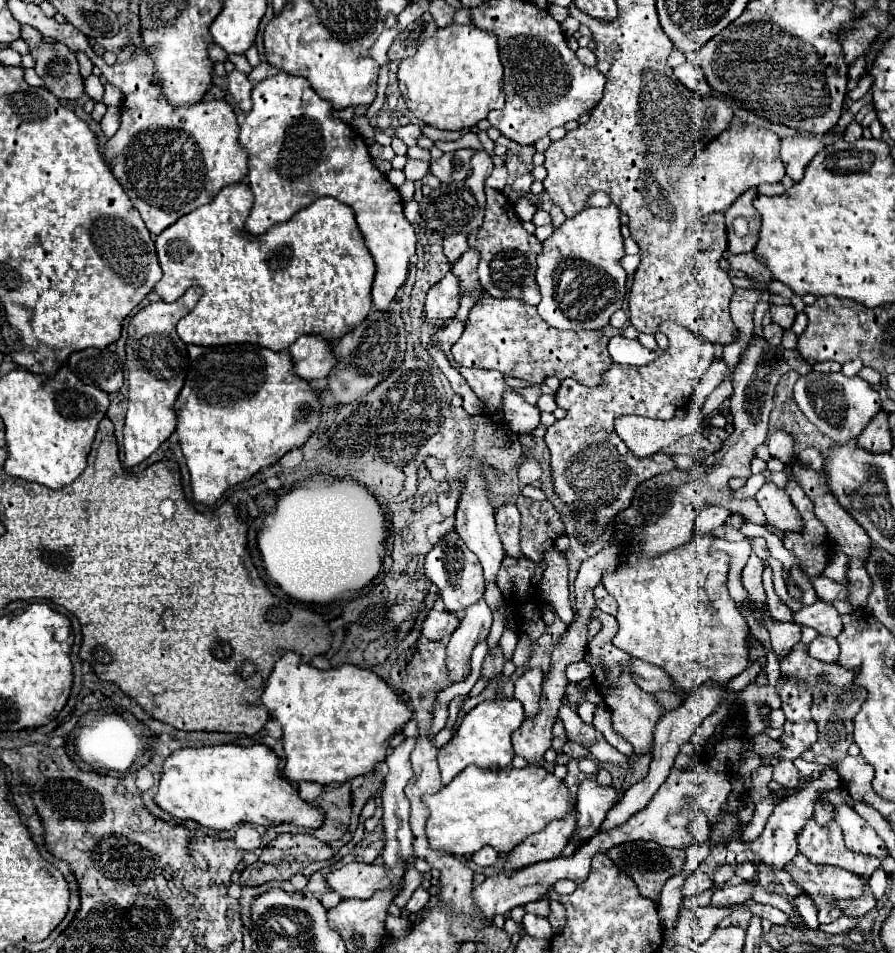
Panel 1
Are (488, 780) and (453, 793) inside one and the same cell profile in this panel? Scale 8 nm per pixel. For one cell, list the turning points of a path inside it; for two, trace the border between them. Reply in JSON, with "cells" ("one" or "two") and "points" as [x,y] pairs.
{"cells":"one","points":[[470,781]]}

